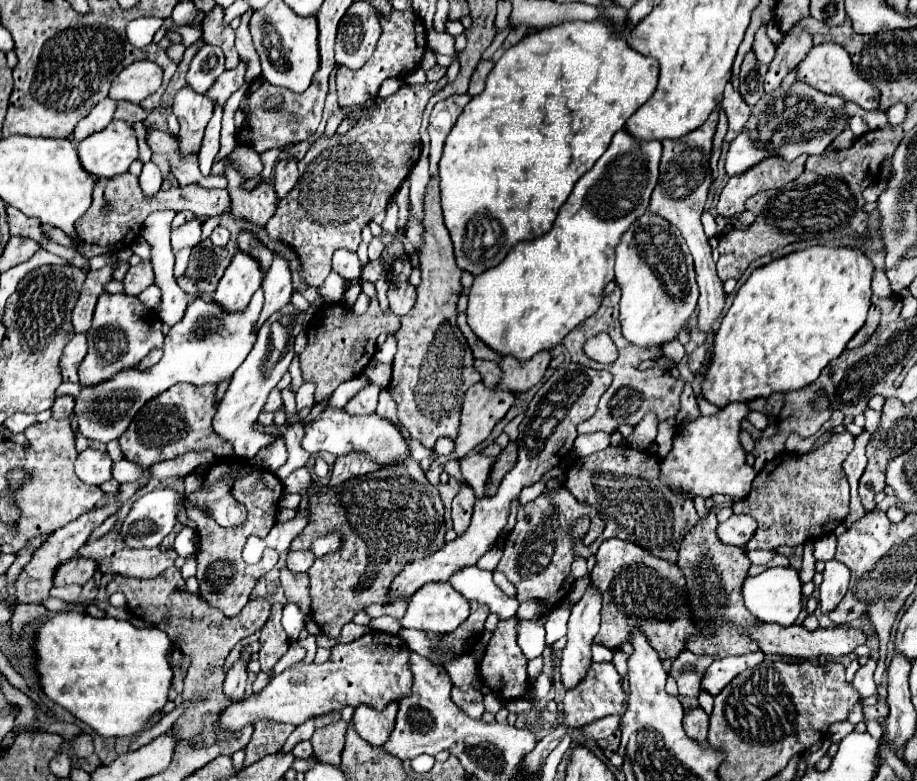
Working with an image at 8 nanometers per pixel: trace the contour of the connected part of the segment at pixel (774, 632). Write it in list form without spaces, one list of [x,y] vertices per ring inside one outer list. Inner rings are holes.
[[[762,624],[760,628],[756,628],[756,632],[752,632],[752,638],[758,640],[760,650],[764,654],[780,654],[780,656],[792,656],[792,658],[818,658],[818,656],[844,656],[854,652],[856,646],[866,642],[866,636],[862,634],[862,630],[852,628],[852,626],[836,626],[836,628],[818,628],[814,632],[806,630],[804,626],[780,626],[780,624]]]

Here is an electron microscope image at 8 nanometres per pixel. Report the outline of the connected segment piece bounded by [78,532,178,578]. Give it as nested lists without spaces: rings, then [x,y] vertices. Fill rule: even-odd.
[[[118,532],[104,534],[98,540],[86,542],[78,554],[90,556],[98,562],[104,574],[122,574],[134,578],[156,578],[166,568],[174,566],[178,558],[176,550],[160,550],[160,548],[138,548],[132,550],[124,544]]]

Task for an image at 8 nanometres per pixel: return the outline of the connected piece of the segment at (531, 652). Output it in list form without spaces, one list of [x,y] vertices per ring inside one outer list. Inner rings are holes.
[[[520,622],[520,638],[518,644],[526,658],[536,658],[542,654],[546,640],[544,640],[544,628],[534,622]]]

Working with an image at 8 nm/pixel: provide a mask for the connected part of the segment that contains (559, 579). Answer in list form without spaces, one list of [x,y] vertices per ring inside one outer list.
[[[558,486],[554,490],[542,492],[536,500],[528,504],[518,504],[516,526],[508,534],[504,544],[504,556],[498,562],[496,570],[502,572],[518,590],[518,600],[544,600],[548,606],[564,600],[574,584],[574,576],[570,572],[570,564],[574,558],[574,536],[572,528],[576,520],[582,516],[590,518],[590,530],[584,538],[594,538],[604,530],[602,518],[594,508],[586,508],[580,504],[566,486]]]

